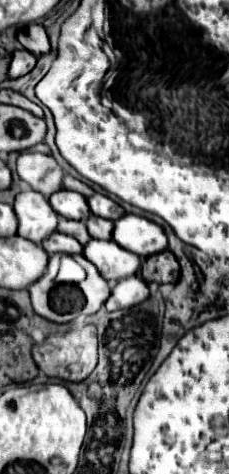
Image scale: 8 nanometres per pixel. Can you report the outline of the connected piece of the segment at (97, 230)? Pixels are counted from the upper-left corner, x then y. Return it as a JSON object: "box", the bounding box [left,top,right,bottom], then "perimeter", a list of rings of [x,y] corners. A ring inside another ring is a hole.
{"box":[87,215,113,239],"perimeter":[[[91,215],[87,221],[87,231],[93,239],[111,239],[111,229],[113,229],[113,221],[103,219],[103,217],[95,217]]]}

